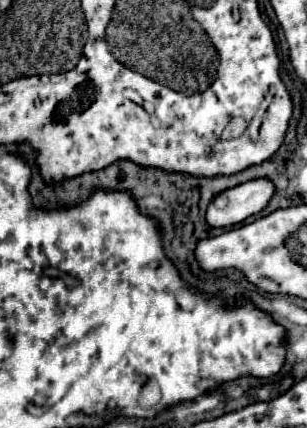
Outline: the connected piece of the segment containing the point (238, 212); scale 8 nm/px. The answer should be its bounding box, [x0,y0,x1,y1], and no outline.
[206,178,274,228]

